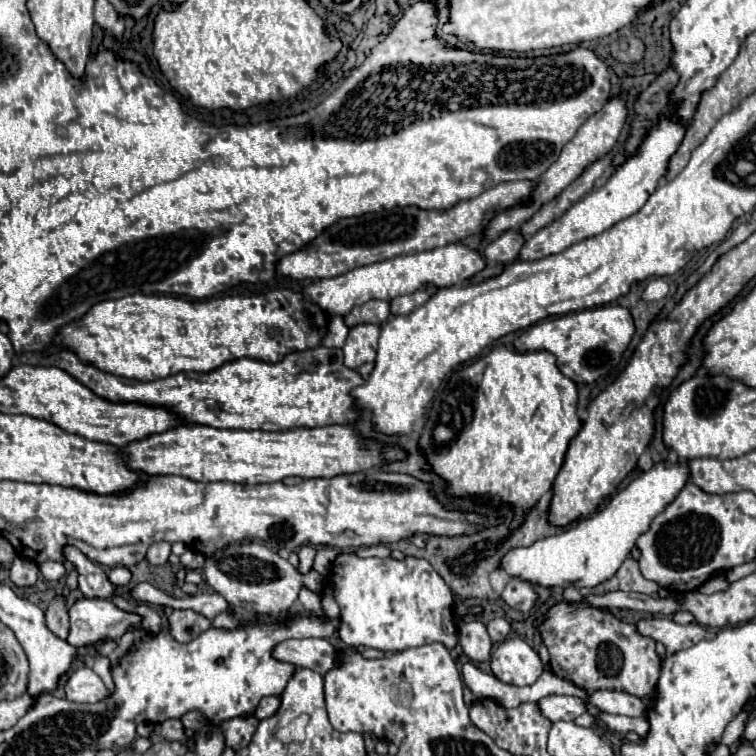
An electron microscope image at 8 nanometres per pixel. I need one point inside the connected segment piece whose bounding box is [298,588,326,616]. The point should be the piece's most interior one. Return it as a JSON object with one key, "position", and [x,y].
{"position":[311,602]}

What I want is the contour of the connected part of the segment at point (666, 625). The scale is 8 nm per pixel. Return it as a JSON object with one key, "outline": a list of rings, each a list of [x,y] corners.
{"outline":[[[642,618],[636,622],[638,634],[652,638],[654,642],[660,642],[666,646],[666,656],[690,648],[696,642],[704,638],[704,628],[696,622],[692,624],[676,624],[670,618]]]}

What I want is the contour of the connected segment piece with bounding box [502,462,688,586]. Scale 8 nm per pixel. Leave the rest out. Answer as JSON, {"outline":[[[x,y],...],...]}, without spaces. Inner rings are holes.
{"outline":[[[686,462],[672,464],[670,468],[656,464],[652,470],[642,472],[636,480],[632,480],[622,492],[612,498],[604,510],[598,510],[594,516],[586,516],[566,532],[544,538],[528,548],[510,550],[502,560],[502,568],[510,576],[520,576],[542,586],[566,586],[572,582],[576,582],[576,586],[598,586],[616,574],[618,566],[634,548],[636,538],[646,532],[654,516],[658,516],[678,496],[686,480]]]}

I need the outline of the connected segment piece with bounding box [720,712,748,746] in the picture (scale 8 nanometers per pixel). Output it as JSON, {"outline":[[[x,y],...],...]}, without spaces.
{"outline":[[[740,712],[740,714],[726,726],[726,730],[724,730],[720,742],[726,744],[726,746],[730,746],[730,744],[736,742],[738,738],[742,738],[742,734],[744,734],[744,726],[746,726],[746,718],[748,718],[748,712]]]}

